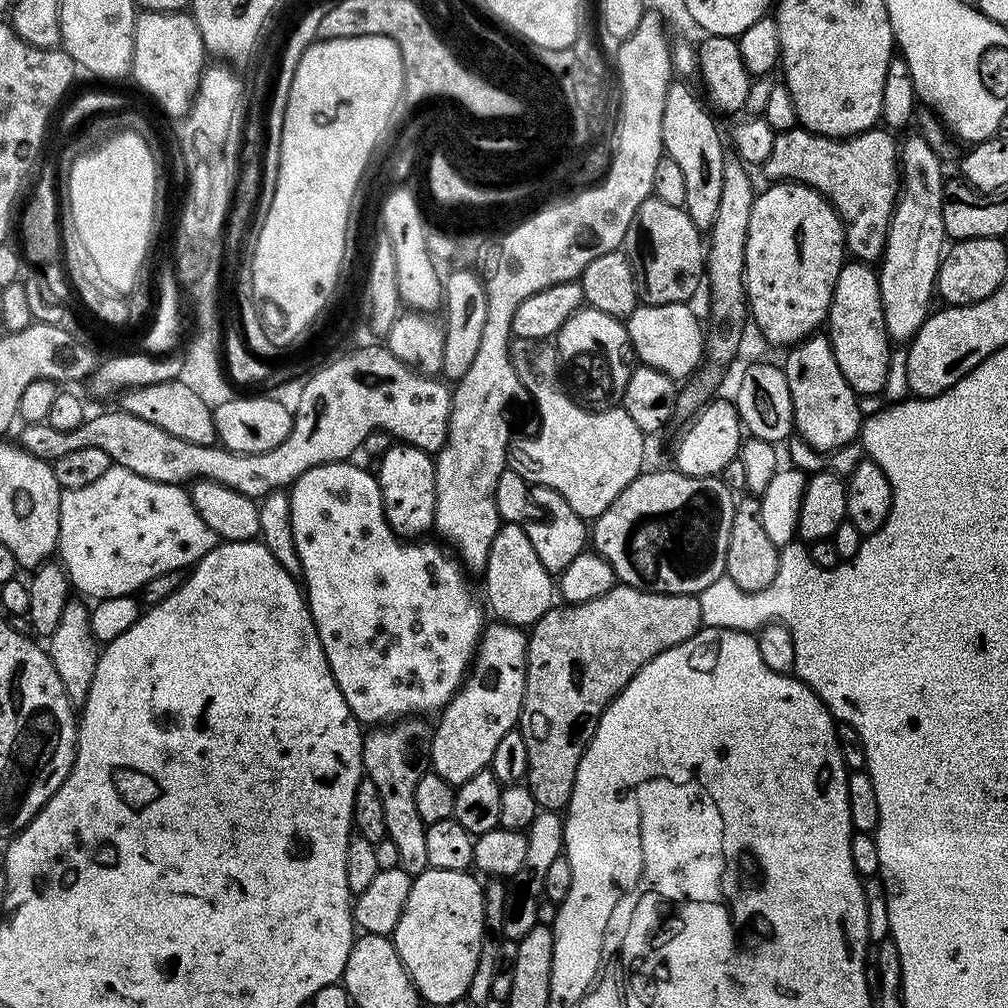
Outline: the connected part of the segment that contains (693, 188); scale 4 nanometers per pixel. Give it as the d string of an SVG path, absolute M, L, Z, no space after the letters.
M679 82L669 84L666 110L662 110L662 138L666 155L678 162L678 167L686 177L684 211L696 228L711 230L718 214L718 202L722 199L722 174L726 155L724 156L724 144L720 141L720 132L712 121L713 113L705 107L702 100L701 104L686 85Z

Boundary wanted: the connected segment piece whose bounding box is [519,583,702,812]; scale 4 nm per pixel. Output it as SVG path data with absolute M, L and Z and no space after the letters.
M617 583L614 588L607 590L600 597L592 598L592 600L584 601L581 604L565 603L561 607L554 606L537 624L531 625L528 641L528 677L524 687L524 709L520 711L519 722L519 727L524 733L526 754L528 755L526 785L533 794L537 809L546 812L560 812L567 809L570 798L574 794L574 782L578 774L578 766L584 757L584 751L587 750L588 743L592 741L592 736L595 734L597 726L600 725L600 715L611 704L612 699L630 683L634 674L638 674L638 670L642 670L642 666L646 666L646 662L650 662L658 654L686 642L702 627L702 610L696 596L658 594L649 592L646 588L632 588L628 584L621 583Z

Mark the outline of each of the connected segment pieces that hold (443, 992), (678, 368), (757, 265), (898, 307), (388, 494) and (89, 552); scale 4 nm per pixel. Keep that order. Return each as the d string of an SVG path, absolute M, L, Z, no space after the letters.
M427 867L413 879L394 943L421 1001L452 1004L468 994L482 946L484 889L471 871Z
M641 303L626 318L628 337L635 359L643 367L662 370L672 380L683 382L706 356L706 332L687 303Z
M772 182L767 185L769 188L757 195L754 206L750 210L750 230L746 238L746 262L744 263L744 289L748 295L748 310L751 323L760 327L760 332L772 344L788 344L795 346L801 340L808 339L817 331L816 328L825 323L828 318L828 307L834 294L834 286L838 282L838 274L844 269L846 263L846 245L844 243L844 221L836 213L832 203L820 192L815 192L805 184L793 184L791 182Z
M923 134L910 137L905 144L903 141L898 151L902 183L888 227L884 254L878 264L878 275L889 337L896 342L908 342L930 315L928 303L937 291L941 257L946 251L946 235L942 220L946 175L944 176L944 168L940 165L940 153L932 149Z
M403 442L393 443L383 456L379 457L380 469L375 469L376 481L380 483L380 493L384 503L384 513L397 536L401 538L420 538L427 528L436 523L436 462L431 452L423 452L418 446Z
M112 464L100 478L95 479L90 485L61 491L58 560L64 571L68 573L69 585L75 591L77 588L81 592L79 593L81 597L87 598L86 596L89 596L89 601L95 602L106 598L118 598L119 596L139 593L140 587L146 582L150 582L150 578L158 578L158 574L191 569L196 561L201 560L210 549L216 547L217 543L218 537L210 530L210 526L206 526L206 522L202 522L202 518L198 518L198 510L194 510L191 495L179 484L154 482L150 478L142 478L138 474L134 474L134 470L126 470L122 466Z

